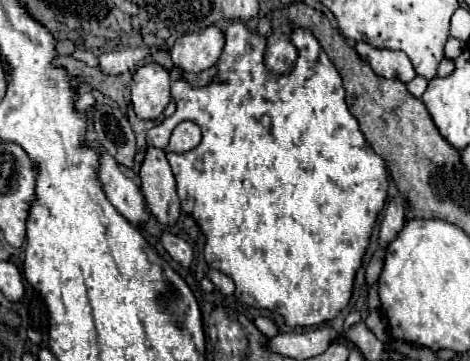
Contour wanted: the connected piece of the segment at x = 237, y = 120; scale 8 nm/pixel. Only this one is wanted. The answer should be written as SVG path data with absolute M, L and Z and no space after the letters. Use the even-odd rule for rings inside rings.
M243 22L231 24L225 32L225 48L223 48L223 54L219 58L223 62L217 64L219 72L217 72L215 78L229 78L229 104L233 104L233 106L237 104L239 108L237 110L227 108L229 114L223 114L223 116L229 116L229 120L223 120L223 116L221 116L219 118L221 122L207 122L209 120L207 102L209 102L209 96L213 96L213 84L209 84L205 88L193 88L193 86L189 86L187 82L181 80L181 70L173 68L171 70L171 96L177 102L177 112L173 116L165 118L161 124L153 126L147 132L147 144L151 144L153 148L165 150L167 144L169 144L169 136L171 136L173 128L181 120L193 120L201 126L201 132L203 132L201 144L197 148L185 152L185 154L167 152L167 160L169 160L169 164L173 168L173 174L175 174L175 180L177 180L177 194L179 194L179 200L181 200L181 210L189 212L199 222L201 232L205 234L205 260L207 260L209 268L227 274L235 282L235 296L243 304L253 306L253 308L265 308L265 310L271 310L271 312L283 316L289 322L289 328L313 328L313 326L321 326L323 322L329 322L329 320L337 318L347 308L347 304L351 300L351 294L353 294L357 270L363 264L363 256L367 252L369 238L373 234L373 226L377 222L379 212L385 206L389 182L387 182L387 170L385 170L383 158L379 154L375 154L373 148L367 144L365 136L359 130L359 124L357 124L355 116L347 108L341 76L339 76L337 68L333 66L333 62L327 58L325 50L319 46L319 42L315 40L315 36L309 30L295 30L291 38L293 38L293 44L299 50L299 58L297 58L299 64L295 64L295 68L289 76L275 76L275 74L267 72L267 68L263 64L265 38L259 36L259 34L249 32ZM237 78L253 78L253 86L241 84L241 82L237 82Z

